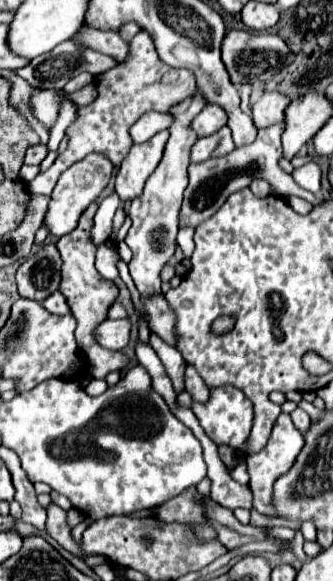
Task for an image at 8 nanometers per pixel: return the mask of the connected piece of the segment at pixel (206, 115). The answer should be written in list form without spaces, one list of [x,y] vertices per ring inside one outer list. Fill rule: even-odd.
[[[207,104],[199,116],[195,116],[193,120],[193,130],[203,138],[209,136],[213,132],[217,132],[219,128],[223,128],[227,124],[227,114],[219,104]]]

